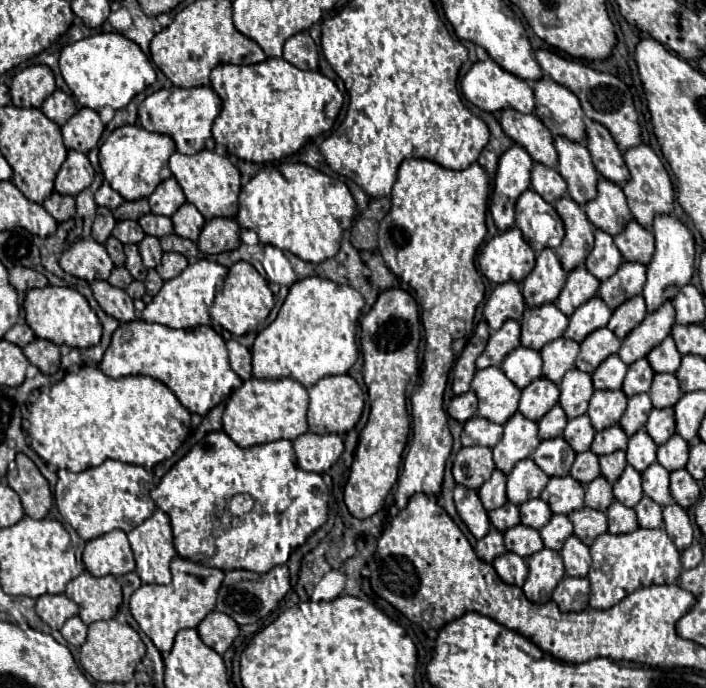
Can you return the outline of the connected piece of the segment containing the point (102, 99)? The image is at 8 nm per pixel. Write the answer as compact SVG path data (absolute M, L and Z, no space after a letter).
M120 32L94 34L68 44L60 54L60 72L74 98L82 106L88 106L96 112L104 106L112 106L114 110L124 108L136 94L146 90L156 80L156 72L148 56L136 42L128 40Z

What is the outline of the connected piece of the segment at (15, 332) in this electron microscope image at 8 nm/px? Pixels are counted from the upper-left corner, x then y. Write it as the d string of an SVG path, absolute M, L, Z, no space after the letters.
M16 324L16 326L12 326L8 332L6 332L6 336L4 336L4 340L8 340L8 342L14 342L14 344L18 344L18 346L26 346L28 342L32 342L36 336L34 336L34 332L32 332L32 328L28 326L28 324Z

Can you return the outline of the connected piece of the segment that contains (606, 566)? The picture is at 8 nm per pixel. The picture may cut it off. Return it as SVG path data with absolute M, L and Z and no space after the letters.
M638 528L630 534L600 534L590 546L590 608L608 610L642 586L674 584L682 572L680 552L662 528Z

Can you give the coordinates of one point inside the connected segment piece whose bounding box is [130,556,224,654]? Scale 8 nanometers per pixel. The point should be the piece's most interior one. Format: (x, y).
(160, 611)

